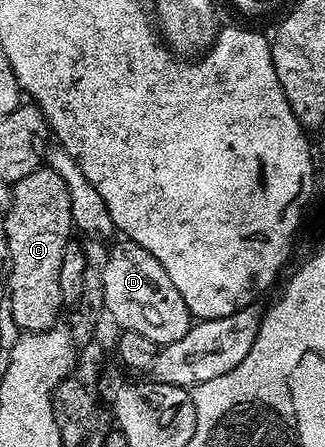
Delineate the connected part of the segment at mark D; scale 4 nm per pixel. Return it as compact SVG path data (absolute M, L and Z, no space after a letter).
M130 239L120 242L110 246L105 263L105 309L117 319L120 330L138 331L160 347L181 339L193 324L181 291L173 287L173 279L165 275L165 267L161 267L145 247Z

